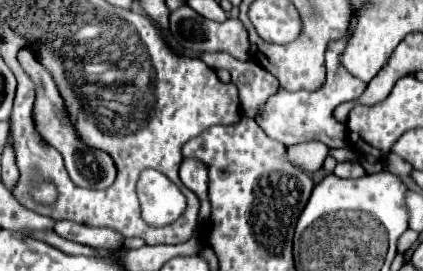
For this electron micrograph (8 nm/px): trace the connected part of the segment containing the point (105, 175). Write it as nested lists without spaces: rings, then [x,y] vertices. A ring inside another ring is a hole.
[[[21,49],[19,51],[18,63],[22,65],[24,71],[30,75],[30,79],[36,85],[36,101],[34,101],[34,123],[36,123],[36,129],[38,129],[38,133],[42,135],[42,139],[46,143],[50,143],[52,147],[56,147],[62,153],[62,157],[66,161],[66,169],[70,173],[70,179],[76,185],[80,185],[80,187],[108,189],[114,183],[114,179],[116,179],[116,167],[114,167],[114,161],[110,159],[110,155],[106,155],[104,151],[86,147],[84,143],[78,141],[78,137],[74,133],[74,127],[72,127],[72,123],[70,123],[70,119],[66,115],[64,99],[60,97],[54,79],[40,65],[40,62],[29,49]]]

